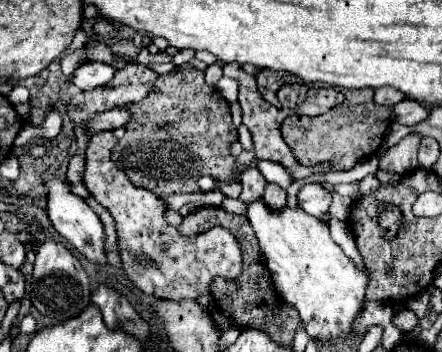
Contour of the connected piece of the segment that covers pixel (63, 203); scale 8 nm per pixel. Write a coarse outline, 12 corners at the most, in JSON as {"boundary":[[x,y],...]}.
{"boundary":[[68,180],[46,182],[56,232],[90,262],[106,266],[104,226],[70,194]]}

